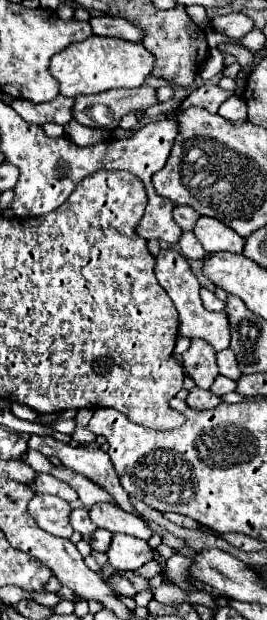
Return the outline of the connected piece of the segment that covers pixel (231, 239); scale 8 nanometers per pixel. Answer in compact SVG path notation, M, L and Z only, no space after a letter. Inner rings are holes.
M199 216L199 220L195 222L195 228L193 228L193 234L203 244L207 254L241 252L243 242L245 242L239 234L235 234L235 230L231 230L217 218L209 218L209 216Z

